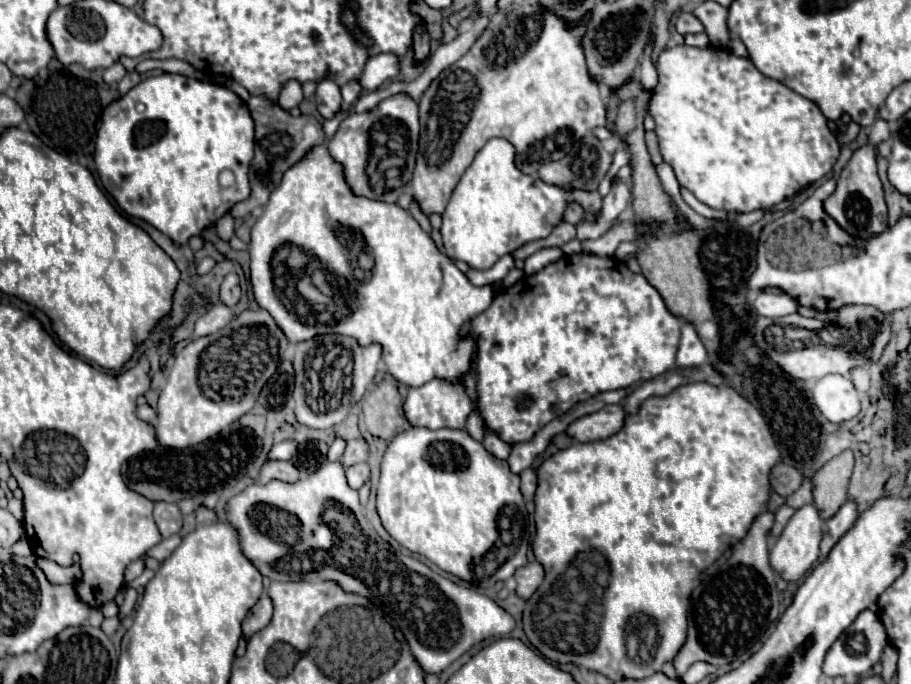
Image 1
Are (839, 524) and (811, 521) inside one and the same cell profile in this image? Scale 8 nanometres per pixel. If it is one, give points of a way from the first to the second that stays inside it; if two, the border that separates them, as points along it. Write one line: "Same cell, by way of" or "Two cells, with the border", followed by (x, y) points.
Two cells, with the border (820, 560), (820, 543), (823, 537), (822, 527), (824, 521)

